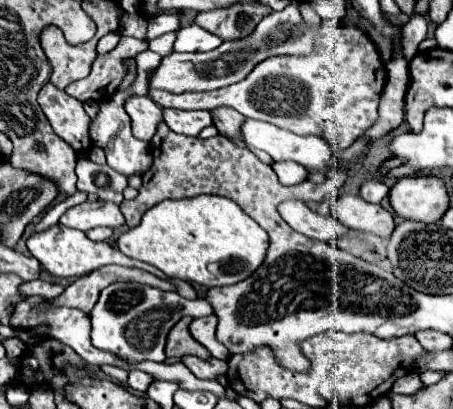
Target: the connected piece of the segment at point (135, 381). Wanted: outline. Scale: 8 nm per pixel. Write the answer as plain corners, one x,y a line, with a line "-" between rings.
133,371
133,373
129,373
129,385
131,387
137,387
139,391
145,391
147,387
149,387
149,383
153,381
153,377
149,377
147,373
141,373
141,371

